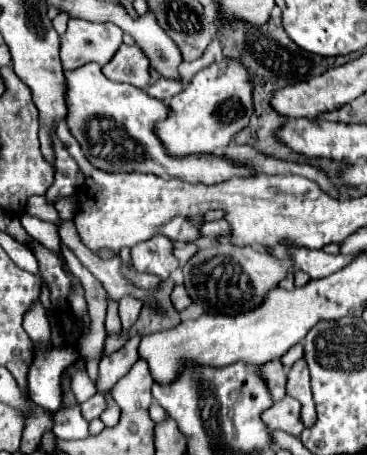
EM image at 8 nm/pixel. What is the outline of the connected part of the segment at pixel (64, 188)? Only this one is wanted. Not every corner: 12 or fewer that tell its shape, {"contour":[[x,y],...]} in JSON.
{"contour":[[56,140],[56,176],[46,190],[50,204],[82,186],[82,170]]}

